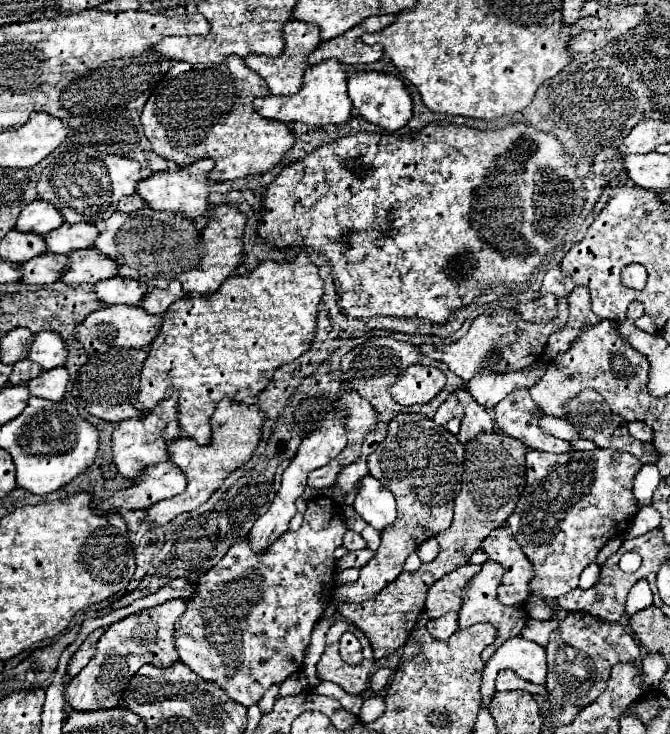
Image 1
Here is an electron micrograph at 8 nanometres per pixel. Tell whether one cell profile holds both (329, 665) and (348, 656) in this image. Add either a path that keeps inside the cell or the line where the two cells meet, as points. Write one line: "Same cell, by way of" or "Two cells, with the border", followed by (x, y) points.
Two cells, with the border (339, 643), (339, 657), (342, 657), (342, 660), (344, 660), (346, 664), (357, 666), (358, 664), (361, 664), (363, 660), (362, 647), (358, 639)

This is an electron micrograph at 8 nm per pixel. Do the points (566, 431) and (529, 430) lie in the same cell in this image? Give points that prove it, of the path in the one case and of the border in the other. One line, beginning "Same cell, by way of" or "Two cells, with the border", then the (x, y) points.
Two cells, with the border (545, 415), (539, 421), (540, 428), (548, 436), (553, 436), (570, 443)

